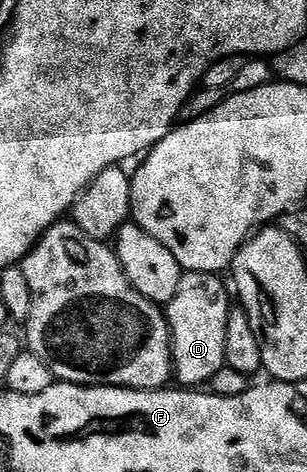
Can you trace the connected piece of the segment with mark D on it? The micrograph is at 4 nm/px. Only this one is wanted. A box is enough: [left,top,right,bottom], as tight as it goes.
[165,273,232,388]

